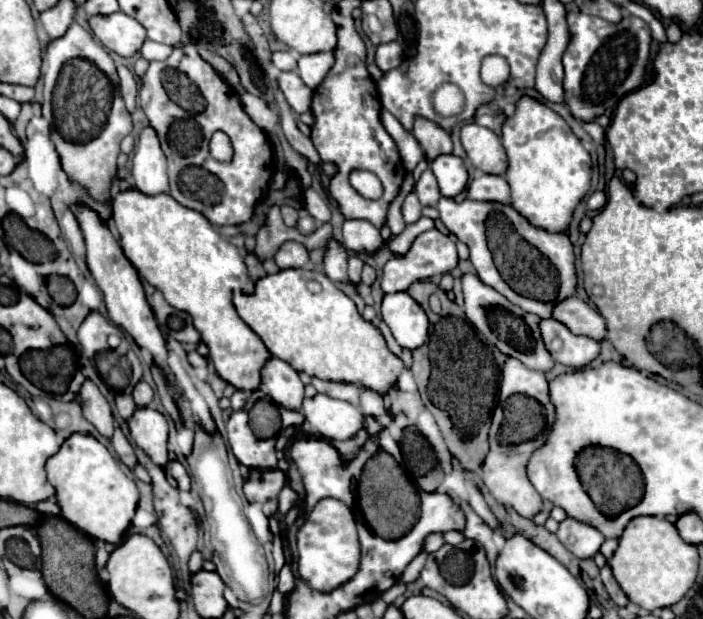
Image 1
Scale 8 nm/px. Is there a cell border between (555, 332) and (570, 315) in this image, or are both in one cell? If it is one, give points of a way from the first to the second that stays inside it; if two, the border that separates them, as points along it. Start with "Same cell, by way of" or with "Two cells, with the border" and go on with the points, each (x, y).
Two cells, with the border (551, 317), (567, 326), (574, 334), (588, 336), (588, 338), (593, 338), (600, 343)

